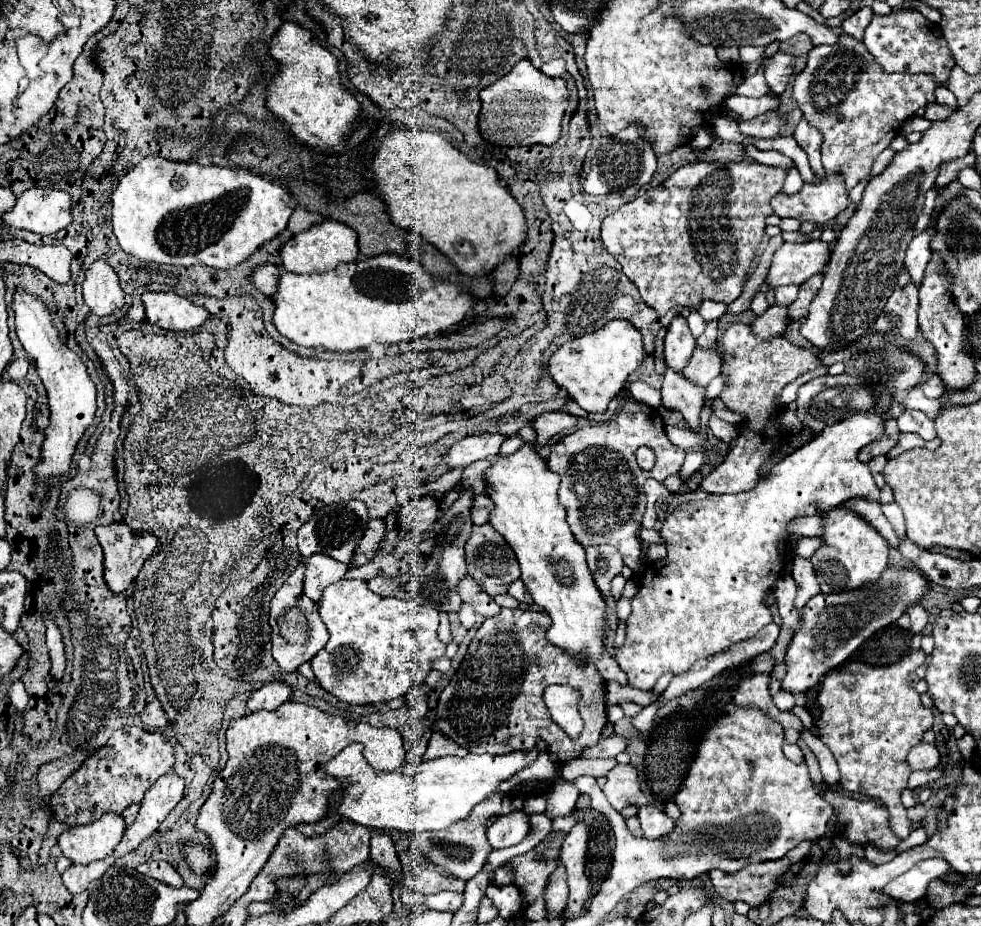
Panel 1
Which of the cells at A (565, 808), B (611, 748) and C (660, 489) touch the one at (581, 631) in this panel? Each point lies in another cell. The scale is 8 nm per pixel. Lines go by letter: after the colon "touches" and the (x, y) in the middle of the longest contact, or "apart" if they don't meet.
A: apart
B: apart
C: apart

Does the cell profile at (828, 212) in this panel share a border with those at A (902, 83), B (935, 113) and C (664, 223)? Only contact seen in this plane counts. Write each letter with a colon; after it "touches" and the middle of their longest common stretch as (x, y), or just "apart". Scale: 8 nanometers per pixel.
A: touches (842, 175)
B: apart
C: touches (770, 201)

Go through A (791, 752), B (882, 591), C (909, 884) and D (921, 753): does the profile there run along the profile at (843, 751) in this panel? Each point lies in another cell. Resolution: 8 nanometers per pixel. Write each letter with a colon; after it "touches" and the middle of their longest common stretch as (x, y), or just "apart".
A: apart
B: touches (835, 669)
C: apart
D: touches (908, 754)

